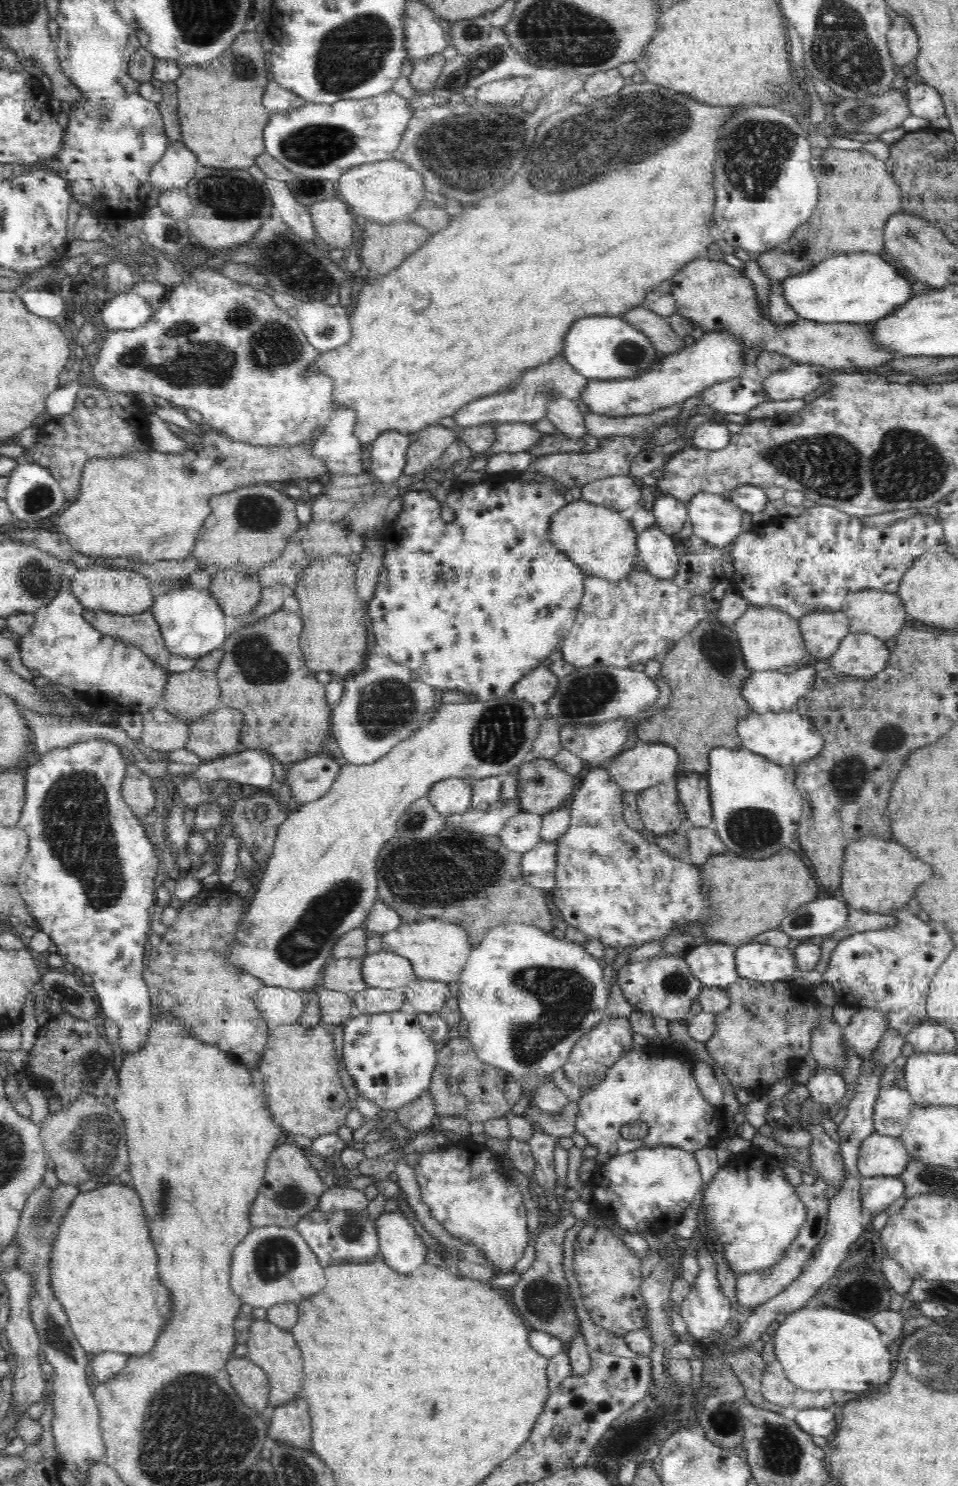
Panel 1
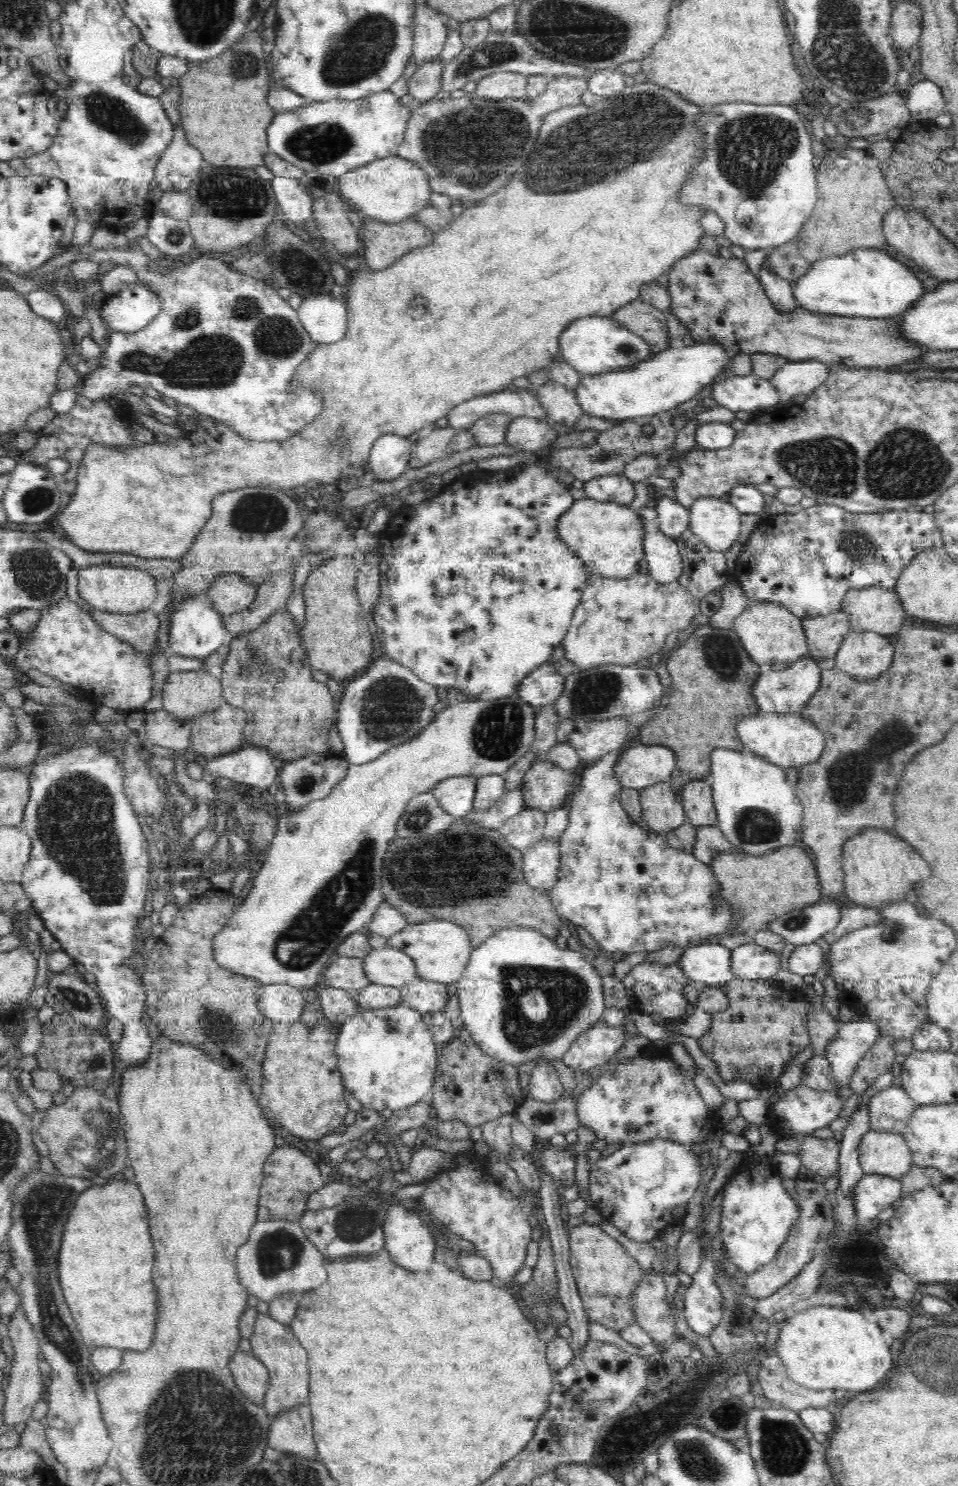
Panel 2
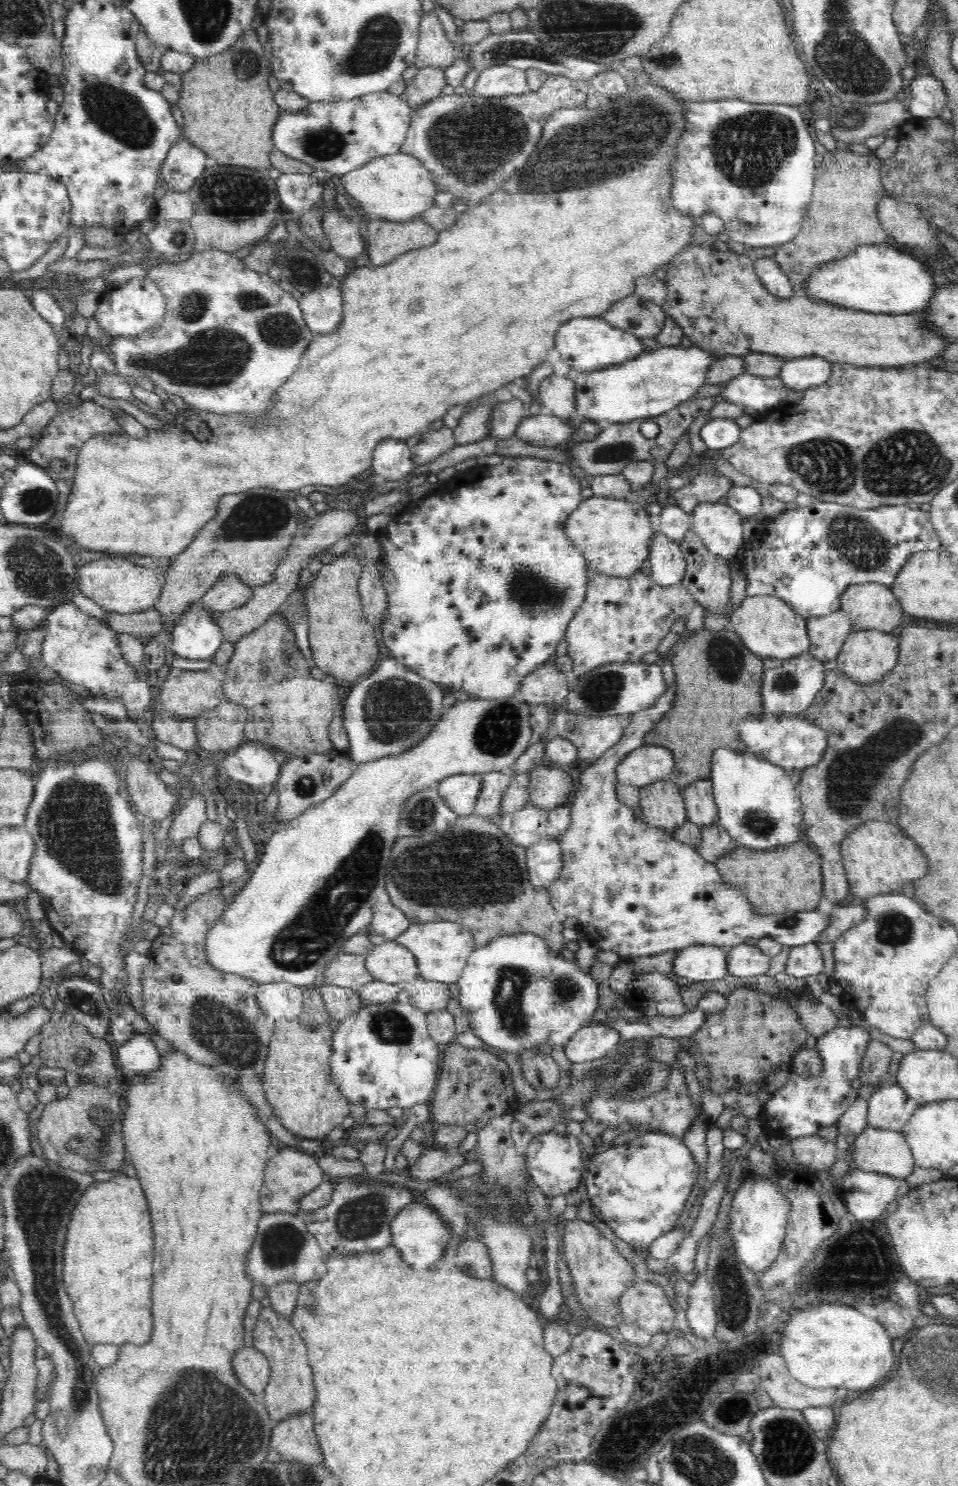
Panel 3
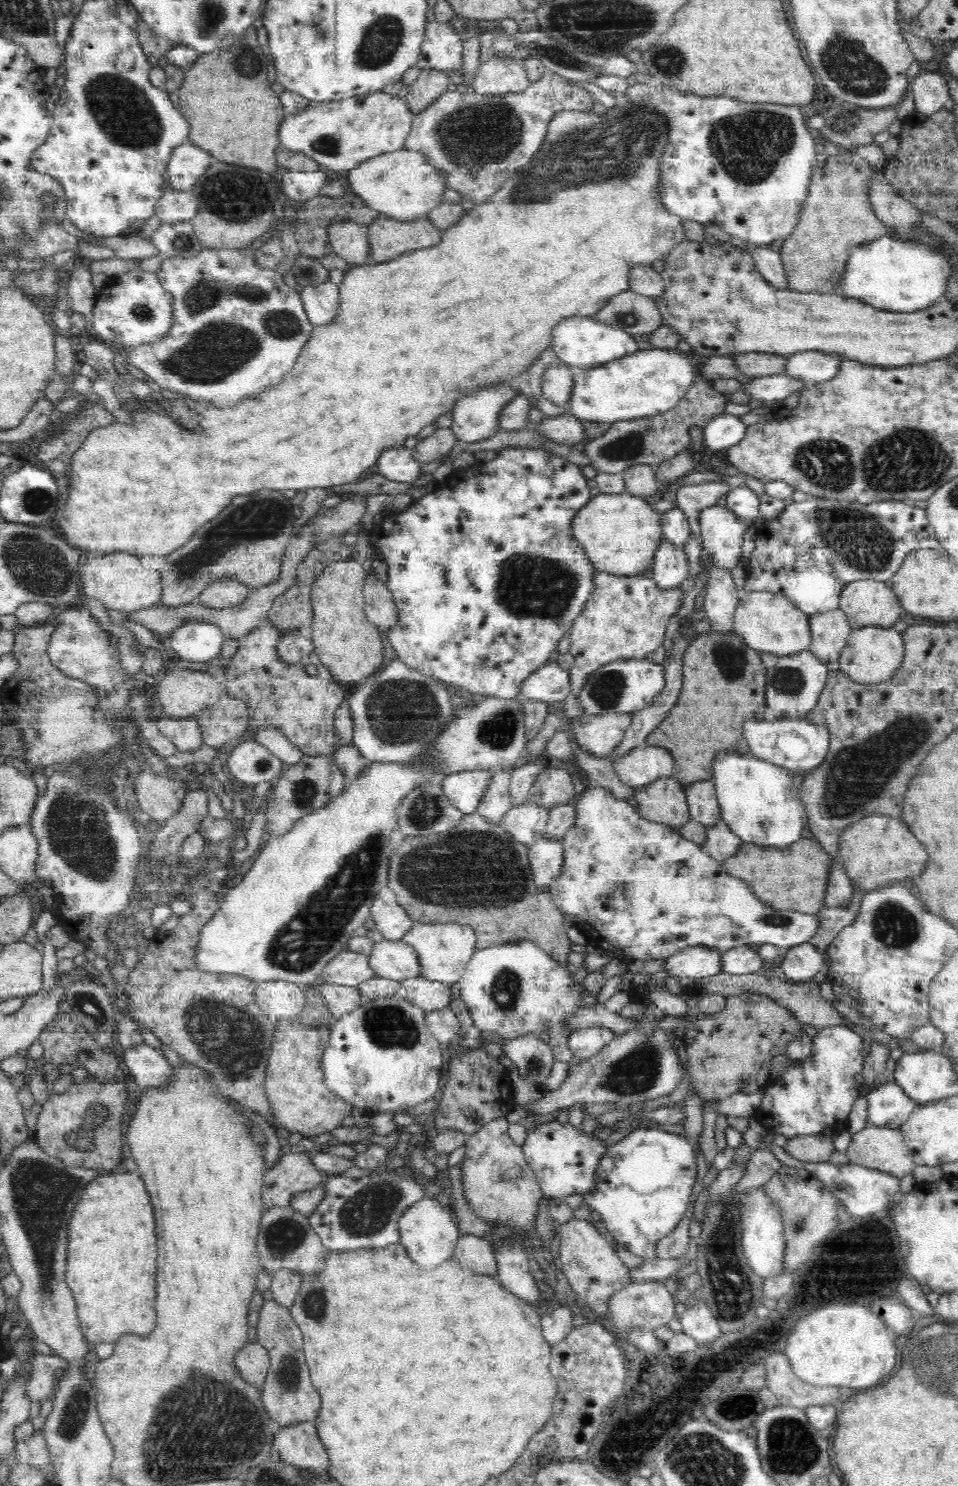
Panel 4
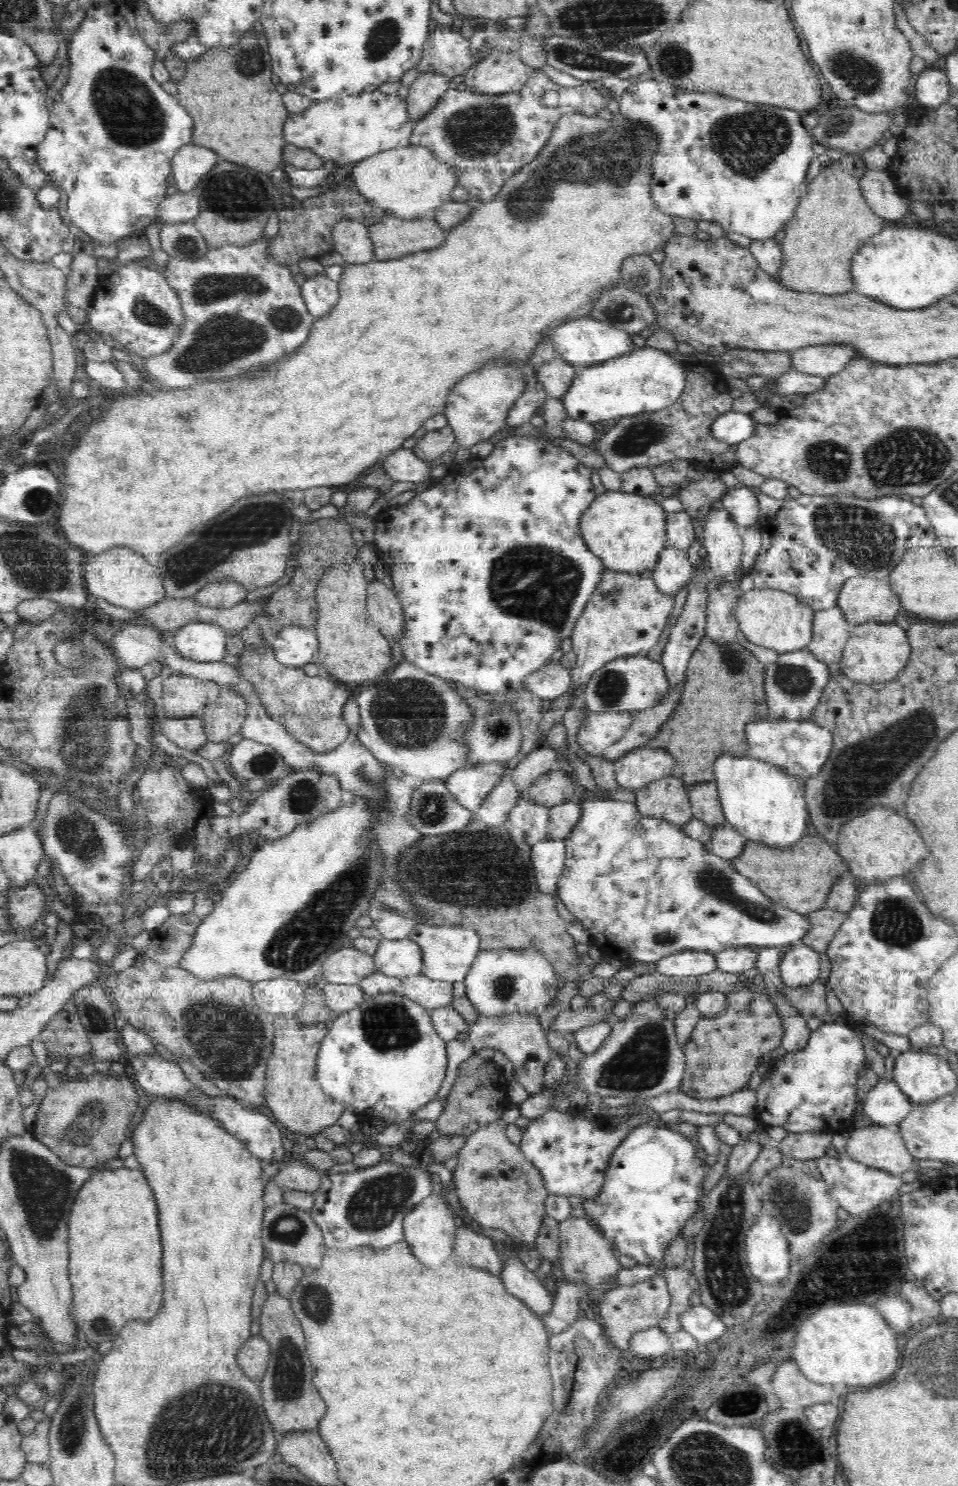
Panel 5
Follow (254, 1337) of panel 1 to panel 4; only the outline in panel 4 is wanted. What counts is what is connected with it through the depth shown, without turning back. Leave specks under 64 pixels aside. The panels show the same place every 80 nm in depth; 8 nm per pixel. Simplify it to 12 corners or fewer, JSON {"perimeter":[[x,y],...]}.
{"perimeter":[[273,1300],[255,1342],[268,1351],[262,1402],[279,1428],[314,1422],[302,1334]]}

